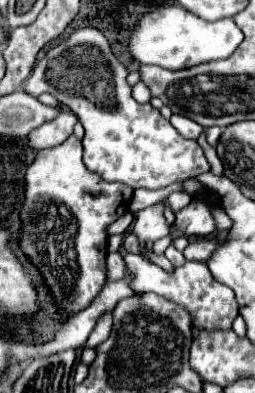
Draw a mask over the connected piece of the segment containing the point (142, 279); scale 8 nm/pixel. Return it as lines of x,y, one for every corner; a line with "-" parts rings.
126,253
124,261
126,261
128,271
134,275
130,285
136,293
152,291
152,293
158,293
158,295
166,297
168,301
184,307
192,317
192,327
196,327
196,329
206,329
206,331
232,329
232,321
238,315
238,303
234,299
234,293
212,277
212,273
204,261
186,261
184,265
180,265
172,271
172,277
170,277
170,271
162,271
162,267
146,261
142,255

